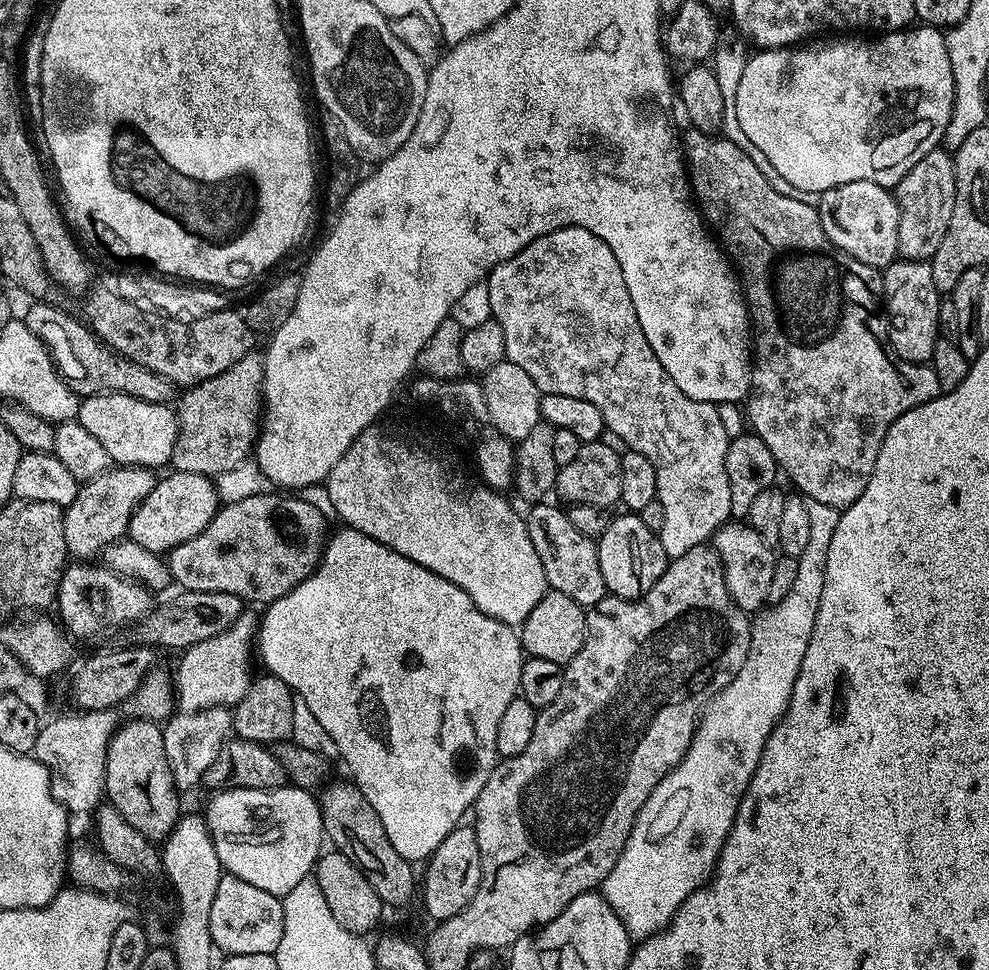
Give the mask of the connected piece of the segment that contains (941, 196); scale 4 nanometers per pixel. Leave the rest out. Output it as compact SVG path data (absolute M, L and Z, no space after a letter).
M935 148L926 154L907 171L896 184L894 195L901 210L898 226L898 254L906 260L928 260L937 252L938 245L945 237L953 213L956 197L956 163L955 157L944 148Z

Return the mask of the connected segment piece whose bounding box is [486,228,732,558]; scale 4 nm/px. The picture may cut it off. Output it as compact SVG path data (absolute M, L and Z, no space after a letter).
M559 228L534 242L530 242L518 254L512 258L506 258L497 268L492 269L486 277L486 283L490 294L490 310L492 319L502 326L502 334L506 338L506 350L504 351L507 359L514 361L534 382L540 387L541 393L550 394L570 394L570 398L586 398L586 402L594 402L598 410L602 410L604 427L607 431L619 434L622 442L626 442L629 450L638 454L646 454L650 462L654 462L654 470L658 476L658 490L656 500L662 502L663 525L658 533L662 542L662 550L670 558L675 558L686 554L686 550L694 550L694 546L708 544L721 526L729 523L732 516L732 503L730 502L730 482L726 478L726 450L730 437L726 434L726 426L722 426L720 409L717 405L710 402L698 402L694 398L686 398L678 386L674 386L674 378L662 370L662 362L650 350L650 342L646 342L646 334L642 334L642 326L638 326L638 314L634 314L634 302L630 302L630 290L626 290L626 281L622 279L622 266L618 266L618 258L614 258L614 250L602 242L590 230L581 228Z

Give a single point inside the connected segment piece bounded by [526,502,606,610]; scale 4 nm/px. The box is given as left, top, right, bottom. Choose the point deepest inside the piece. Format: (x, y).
(570, 558)

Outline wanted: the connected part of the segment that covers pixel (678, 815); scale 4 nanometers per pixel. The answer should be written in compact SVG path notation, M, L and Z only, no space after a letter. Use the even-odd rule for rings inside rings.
M807 501L810 516L810 542L800 555L798 578L782 602L765 607L755 613L750 634L750 654L742 662L742 670L734 674L732 681L719 692L719 699L707 712L697 744L692 744L688 759L681 758L678 767L672 769L666 778L652 791L646 806L636 815L634 826L628 835L626 846L614 862L614 870L606 874L602 885L604 901L618 914L622 926L634 942L648 940L658 934L674 918L674 914L694 894L712 879L720 852L724 849L726 838L736 821L744 791L750 786L752 775L742 777L744 772L744 752L737 749L741 744L760 744L763 748L770 738L784 711L788 708L794 682L800 673L802 658L806 658L806 646L814 630L814 618L822 600L824 563L830 550L830 538L834 538L834 526L838 526L840 512L822 502Z

